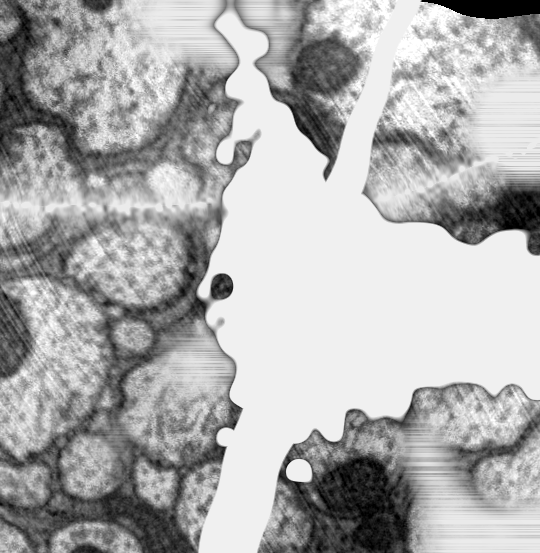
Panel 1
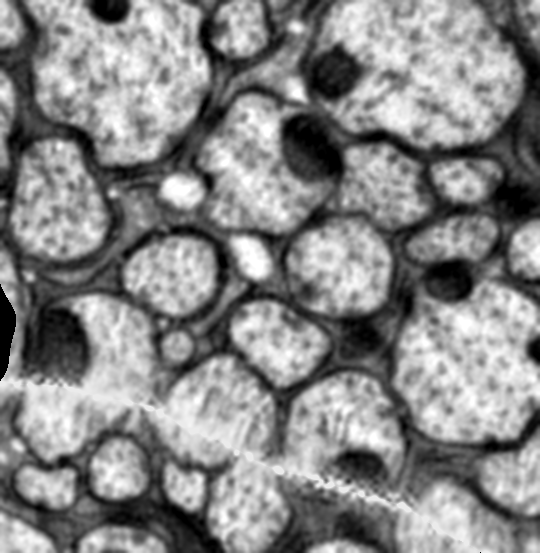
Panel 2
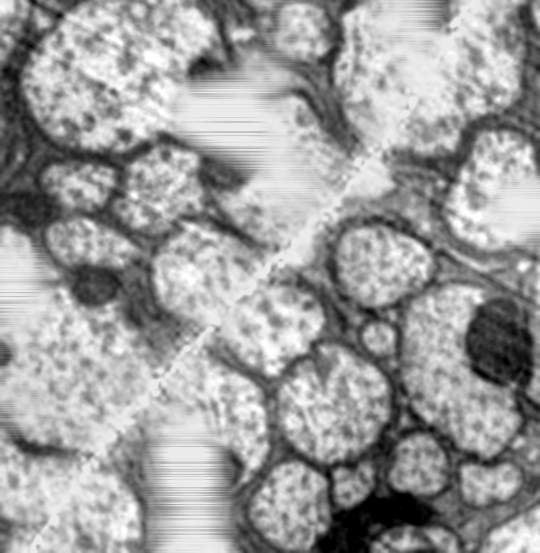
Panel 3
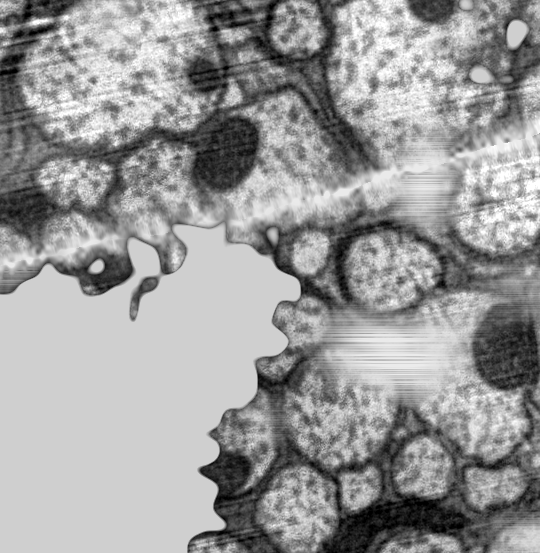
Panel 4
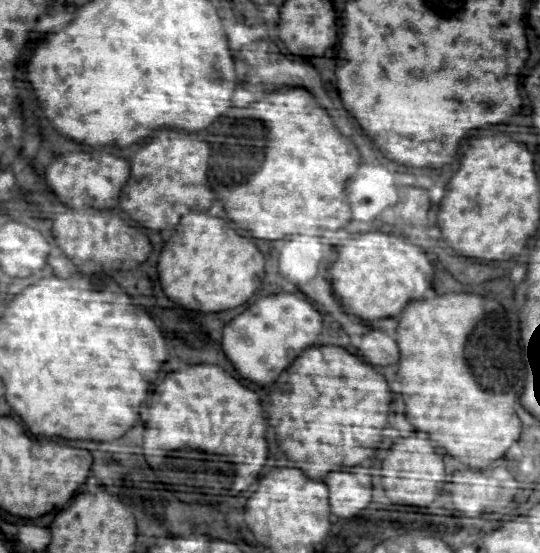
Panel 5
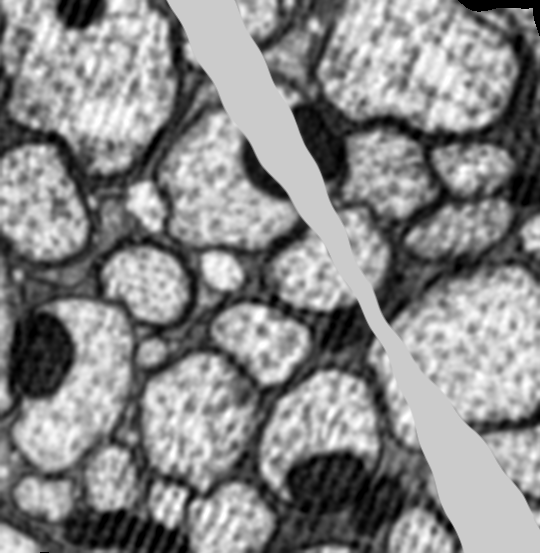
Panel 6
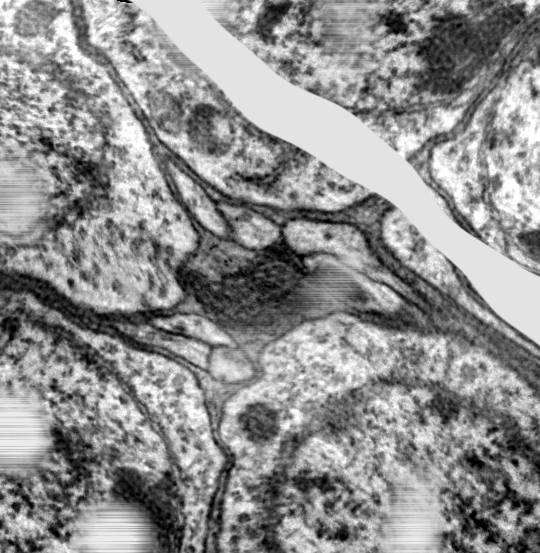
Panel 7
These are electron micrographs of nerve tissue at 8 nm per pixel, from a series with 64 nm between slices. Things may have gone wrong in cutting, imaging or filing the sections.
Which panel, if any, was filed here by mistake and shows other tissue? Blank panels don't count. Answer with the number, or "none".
7

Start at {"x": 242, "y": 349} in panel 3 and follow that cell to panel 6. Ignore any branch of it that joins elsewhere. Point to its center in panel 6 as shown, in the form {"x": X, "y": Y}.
{"x": 267, "y": 343}

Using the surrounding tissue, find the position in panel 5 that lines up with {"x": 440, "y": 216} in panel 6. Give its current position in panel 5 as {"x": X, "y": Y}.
{"x": 122, "y": 229}

